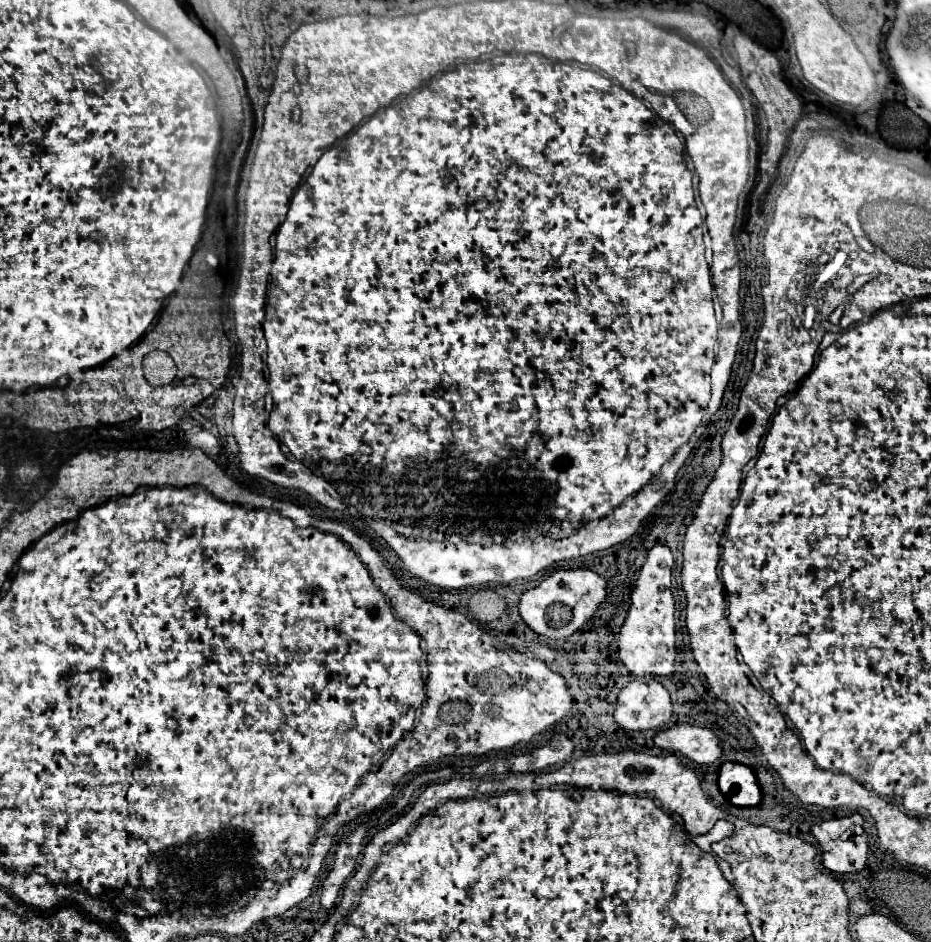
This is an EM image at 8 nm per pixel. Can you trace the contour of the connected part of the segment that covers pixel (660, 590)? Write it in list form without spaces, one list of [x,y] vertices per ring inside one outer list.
[[[654,545],[648,553],[646,563],[640,569],[640,577],[636,581],[636,587],[632,591],[632,607],[626,615],[626,621],[620,629],[620,639],[618,639],[618,653],[620,661],[628,667],[628,671],[638,677],[638,679],[648,679],[648,677],[666,677],[674,673],[674,659],[676,659],[676,627],[674,627],[674,597],[670,591],[672,585],[672,565],[674,557],[668,545]]]

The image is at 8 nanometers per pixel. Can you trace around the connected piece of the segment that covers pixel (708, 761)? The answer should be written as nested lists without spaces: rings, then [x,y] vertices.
[[[676,725],[664,729],[654,737],[654,743],[660,749],[672,751],[676,755],[680,753],[700,765],[712,765],[724,753],[720,739],[710,729],[696,725]]]

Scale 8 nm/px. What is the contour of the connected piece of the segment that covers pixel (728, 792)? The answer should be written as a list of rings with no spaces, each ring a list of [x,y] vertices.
[[[724,763],[718,777],[720,791],[736,807],[758,807],[762,803],[762,787],[754,769],[742,763]]]

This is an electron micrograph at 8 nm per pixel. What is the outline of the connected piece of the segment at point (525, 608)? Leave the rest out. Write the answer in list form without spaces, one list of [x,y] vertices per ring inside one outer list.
[[[558,569],[538,587],[524,591],[520,597],[520,617],[540,635],[550,639],[566,639],[586,625],[604,603],[608,591],[608,581],[592,569]]]

